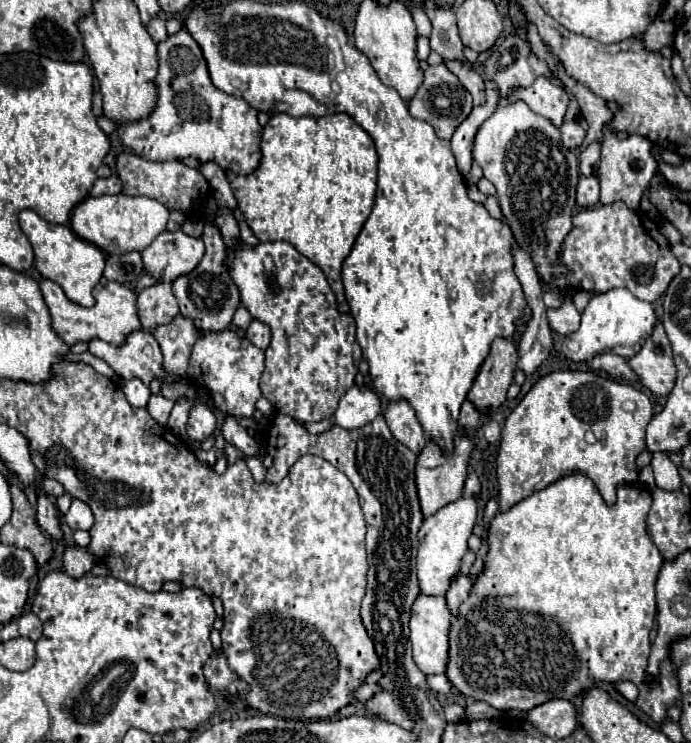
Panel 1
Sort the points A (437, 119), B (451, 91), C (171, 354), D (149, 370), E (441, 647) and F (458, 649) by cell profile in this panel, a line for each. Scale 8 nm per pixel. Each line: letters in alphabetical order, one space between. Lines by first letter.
A B
C
D
E
F

